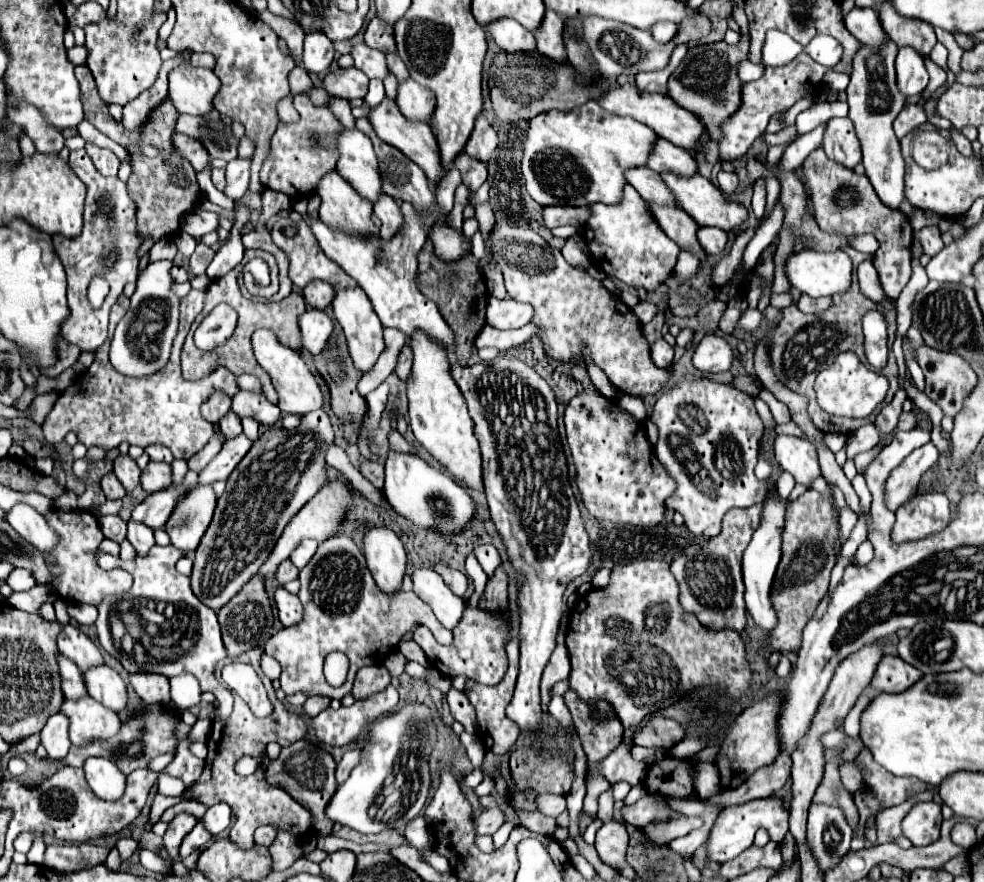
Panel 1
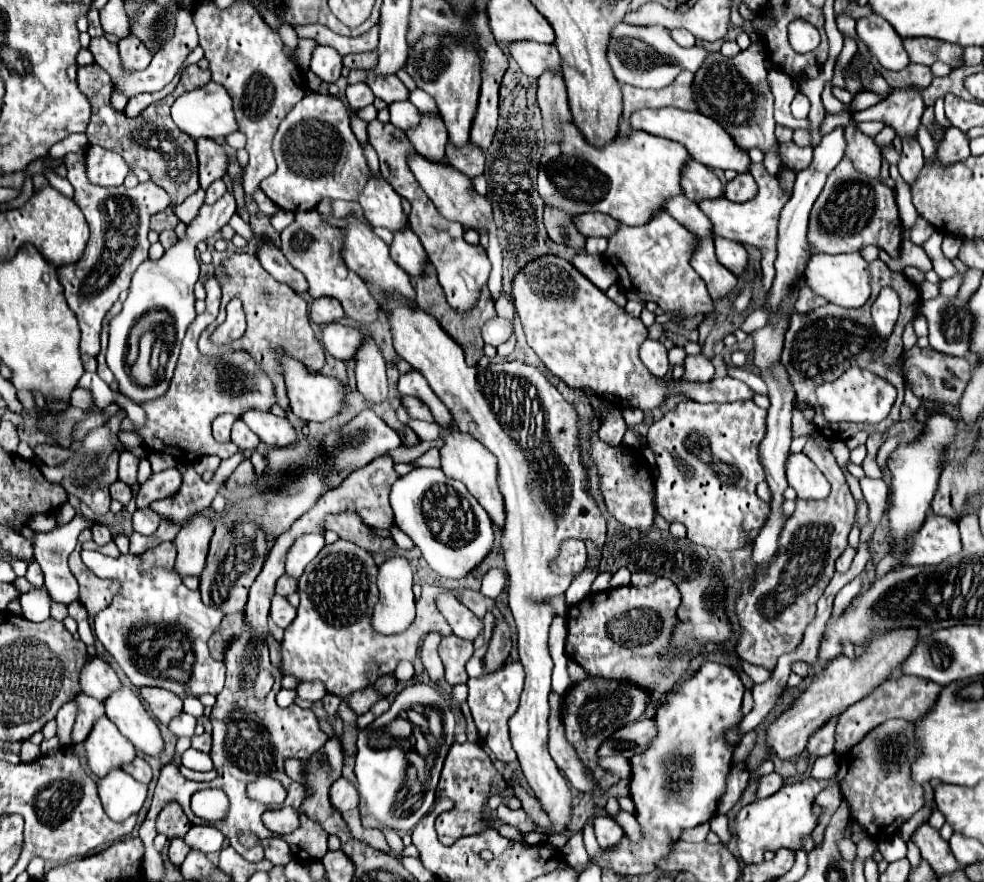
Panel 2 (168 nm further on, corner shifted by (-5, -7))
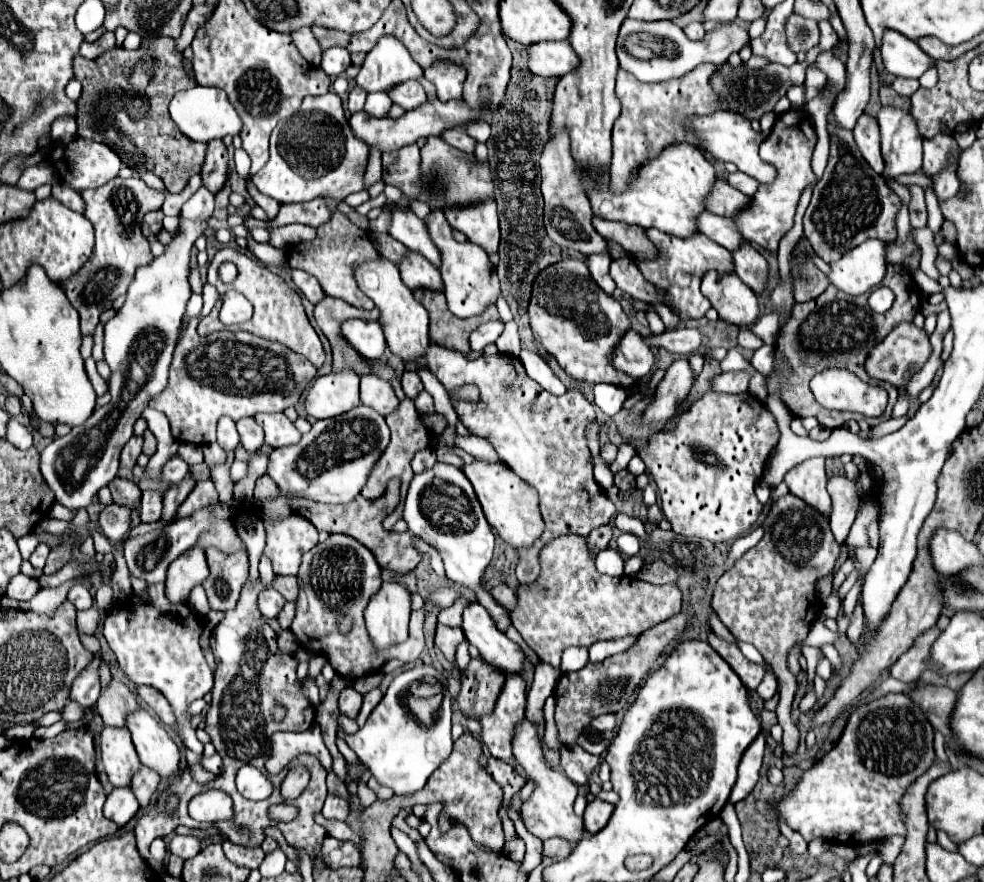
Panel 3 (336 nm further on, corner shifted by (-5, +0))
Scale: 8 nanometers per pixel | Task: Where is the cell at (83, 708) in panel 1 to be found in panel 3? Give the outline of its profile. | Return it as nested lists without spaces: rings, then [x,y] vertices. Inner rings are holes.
[[[103,726],[99,734],[99,748],[109,782],[113,786],[127,786],[131,782],[131,776],[141,766],[129,730]]]

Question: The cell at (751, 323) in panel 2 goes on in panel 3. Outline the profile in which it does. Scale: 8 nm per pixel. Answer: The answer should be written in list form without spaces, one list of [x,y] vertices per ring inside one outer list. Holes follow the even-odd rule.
[[[680,328],[673,331],[665,331],[661,335],[645,337],[645,342],[653,347],[663,347],[682,356],[688,356],[697,352],[700,343],[700,332],[693,328]]]

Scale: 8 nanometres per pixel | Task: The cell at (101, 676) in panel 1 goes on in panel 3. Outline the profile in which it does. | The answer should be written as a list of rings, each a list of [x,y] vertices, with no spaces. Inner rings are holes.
[[[137,708],[127,716],[127,728],[129,728],[131,736],[133,736],[133,744],[135,744],[135,750],[139,754],[139,760],[143,764],[151,766],[153,770],[157,770],[157,774],[161,778],[171,778],[179,768],[181,754],[179,754],[179,746],[169,738],[163,724],[159,720],[155,720],[145,708]]]

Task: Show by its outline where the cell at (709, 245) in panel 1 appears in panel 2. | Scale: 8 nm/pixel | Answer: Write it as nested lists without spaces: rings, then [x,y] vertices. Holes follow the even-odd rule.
[[[715,237],[715,249],[717,259],[721,265],[725,265],[733,275],[741,275],[747,267],[747,251],[741,243],[727,241],[723,237]]]

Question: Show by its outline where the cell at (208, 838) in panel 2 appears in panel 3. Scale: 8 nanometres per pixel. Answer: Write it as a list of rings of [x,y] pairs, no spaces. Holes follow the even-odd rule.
[[[173,836],[169,850],[187,860],[187,858],[195,856],[201,850],[201,846],[203,846],[203,842],[197,836]]]

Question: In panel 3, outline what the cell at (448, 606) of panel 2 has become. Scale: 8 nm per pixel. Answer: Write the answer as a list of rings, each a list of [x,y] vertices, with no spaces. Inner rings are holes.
[[[473,602],[463,610],[461,630],[465,632],[469,644],[479,648],[485,662],[491,662],[505,674],[521,672],[525,658],[521,648],[513,640],[509,640],[501,630],[497,630],[495,622],[481,604]]]

